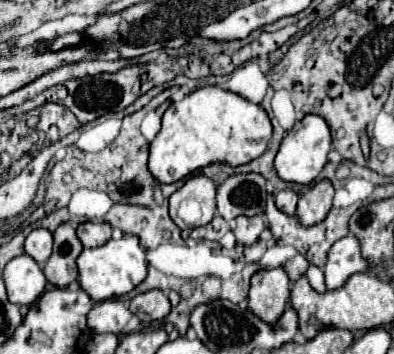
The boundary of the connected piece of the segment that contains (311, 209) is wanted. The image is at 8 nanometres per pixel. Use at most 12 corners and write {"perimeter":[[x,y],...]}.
{"perimeter":[[316,182],[298,198],[296,218],[314,226],[332,208],[334,188]]}

